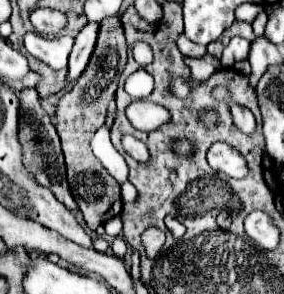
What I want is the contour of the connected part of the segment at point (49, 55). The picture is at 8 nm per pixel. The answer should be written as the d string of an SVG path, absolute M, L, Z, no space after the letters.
M26 33L24 45L26 45L26 49L28 49L28 53L32 57L46 63L54 71L60 71L60 69L68 67L68 55L72 51L74 39L66 37L66 35L46 39L46 37L38 35L38 33Z

